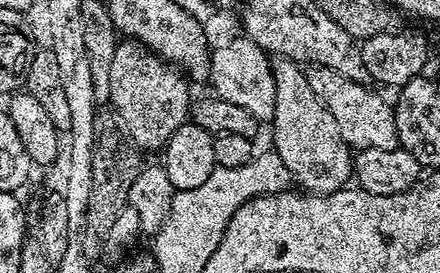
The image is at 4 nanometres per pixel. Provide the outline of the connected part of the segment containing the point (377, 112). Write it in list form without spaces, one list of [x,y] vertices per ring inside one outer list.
[[[314,65],[307,70],[310,91],[334,115],[338,122],[338,131],[346,139],[348,148],[353,151],[361,149],[395,149],[399,146],[396,111],[391,100],[387,101],[380,92],[368,85],[359,85],[325,65]]]

